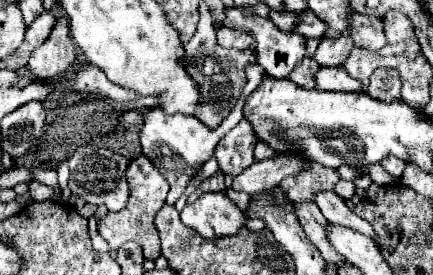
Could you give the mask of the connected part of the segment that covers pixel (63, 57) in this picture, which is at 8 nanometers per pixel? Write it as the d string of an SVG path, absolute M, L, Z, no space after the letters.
M58 18L48 40L32 52L28 60L28 70L36 78L54 78L70 70L74 62L76 44L70 34L70 24L66 18Z

